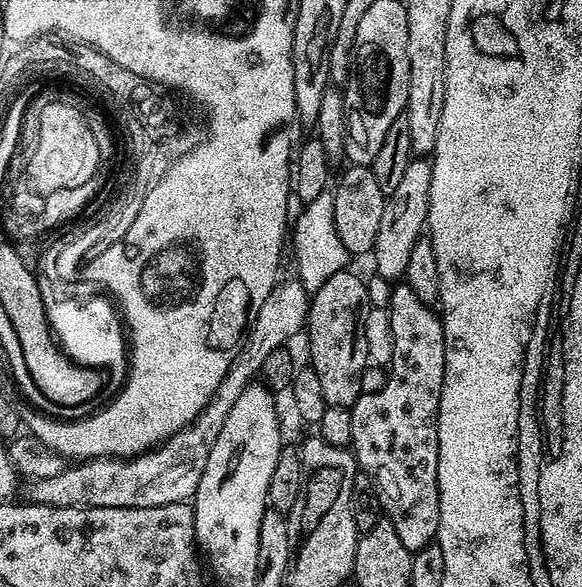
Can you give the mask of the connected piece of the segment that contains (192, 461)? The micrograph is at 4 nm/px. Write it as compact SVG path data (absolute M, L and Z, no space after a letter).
M297 278L278 281L272 285L269 296L256 307L247 335L242 341L238 353L235 354L233 364L225 374L217 391L210 398L210 402L183 430L177 431L172 438L160 442L158 446L146 450L143 454L134 456L112 456L110 458L93 458L80 461L78 464L68 465L57 476L49 476L45 480L30 480L23 490L28 503L36 502L42 506L56 506L57 508L69 508L70 506L96 506L97 508L157 508L161 504L177 504L178 502L191 502L197 492L197 484L201 484L201 472L205 472L205 464L208 463L209 454L213 443L229 416L229 411L245 388L249 386L255 377L260 375L263 362L271 350L290 343L291 338L306 327L308 308L310 306L310 293L301 285Z

